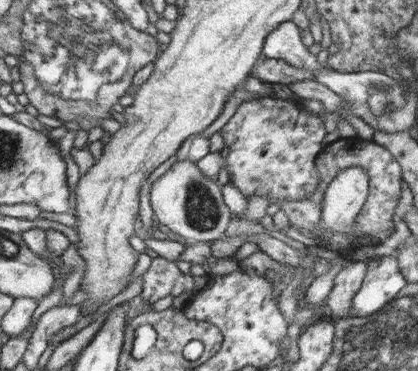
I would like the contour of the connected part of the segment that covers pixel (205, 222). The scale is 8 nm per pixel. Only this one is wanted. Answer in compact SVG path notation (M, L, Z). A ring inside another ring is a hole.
M191 159L173 163L169 170L153 182L150 204L154 219L192 244L219 239L219 236L227 230L227 224L231 220L231 210L223 200L219 184L213 182L211 177L207 177L199 169L198 163Z

